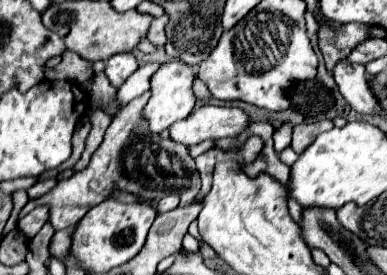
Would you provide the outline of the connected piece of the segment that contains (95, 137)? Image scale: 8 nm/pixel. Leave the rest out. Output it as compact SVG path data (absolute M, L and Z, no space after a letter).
M98 108L98 110L92 112L92 116L90 116L92 130L90 130L90 134L88 134L88 138L86 138L86 148L84 148L82 156L80 156L80 160L76 162L74 170L82 170L84 164L90 162L90 156L92 156L92 152L100 146L100 142L102 142L102 138L104 138L104 132L106 132L106 128L108 128L110 122L112 122L112 118L110 118L104 110Z

